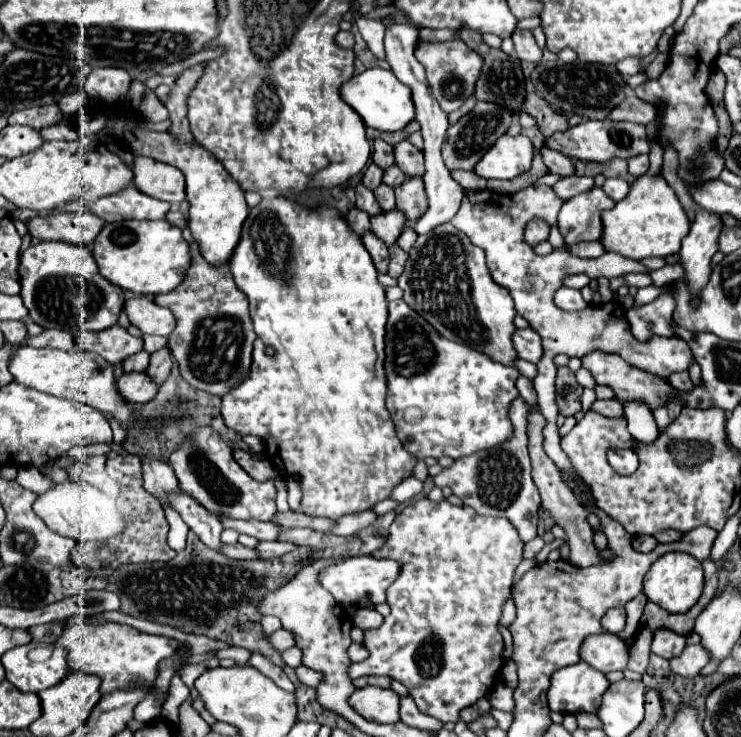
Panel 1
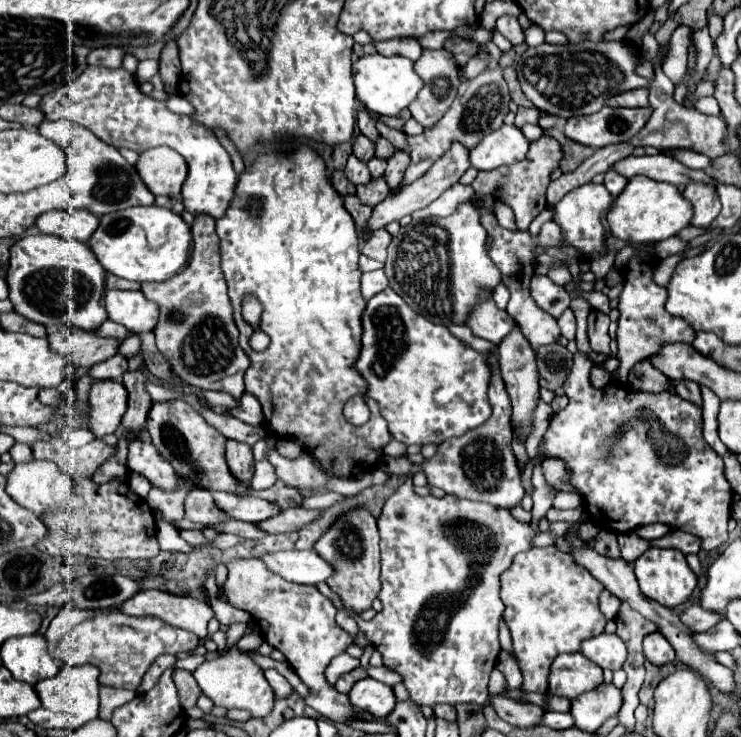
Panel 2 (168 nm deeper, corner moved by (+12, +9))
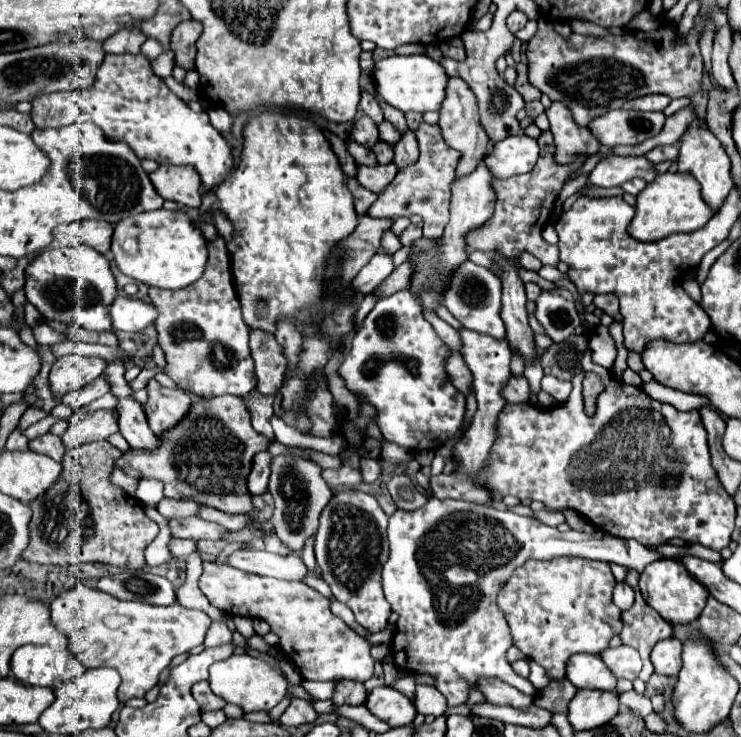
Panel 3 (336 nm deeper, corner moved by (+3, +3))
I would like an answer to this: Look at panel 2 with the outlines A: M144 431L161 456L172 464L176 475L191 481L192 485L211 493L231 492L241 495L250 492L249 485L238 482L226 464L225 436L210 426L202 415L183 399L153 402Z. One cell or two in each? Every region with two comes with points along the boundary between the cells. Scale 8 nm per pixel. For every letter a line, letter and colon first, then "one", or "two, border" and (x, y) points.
A: one

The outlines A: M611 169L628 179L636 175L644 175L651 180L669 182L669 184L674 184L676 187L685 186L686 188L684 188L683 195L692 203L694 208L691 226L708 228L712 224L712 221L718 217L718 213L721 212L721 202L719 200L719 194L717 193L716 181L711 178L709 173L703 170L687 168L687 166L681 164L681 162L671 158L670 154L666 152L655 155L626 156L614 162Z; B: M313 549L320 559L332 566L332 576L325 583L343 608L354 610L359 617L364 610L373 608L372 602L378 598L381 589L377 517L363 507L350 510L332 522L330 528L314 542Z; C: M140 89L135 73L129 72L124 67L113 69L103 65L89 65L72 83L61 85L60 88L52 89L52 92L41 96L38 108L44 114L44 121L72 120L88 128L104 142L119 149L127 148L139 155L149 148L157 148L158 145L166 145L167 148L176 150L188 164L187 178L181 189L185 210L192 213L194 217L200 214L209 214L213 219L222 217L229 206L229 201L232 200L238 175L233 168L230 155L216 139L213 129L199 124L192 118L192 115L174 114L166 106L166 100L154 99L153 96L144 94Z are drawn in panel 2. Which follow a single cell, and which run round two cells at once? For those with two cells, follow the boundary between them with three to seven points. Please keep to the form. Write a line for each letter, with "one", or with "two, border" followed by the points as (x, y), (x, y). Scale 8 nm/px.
A: two, border (715, 183), (693, 180), (685, 186)
B: one
C: one

